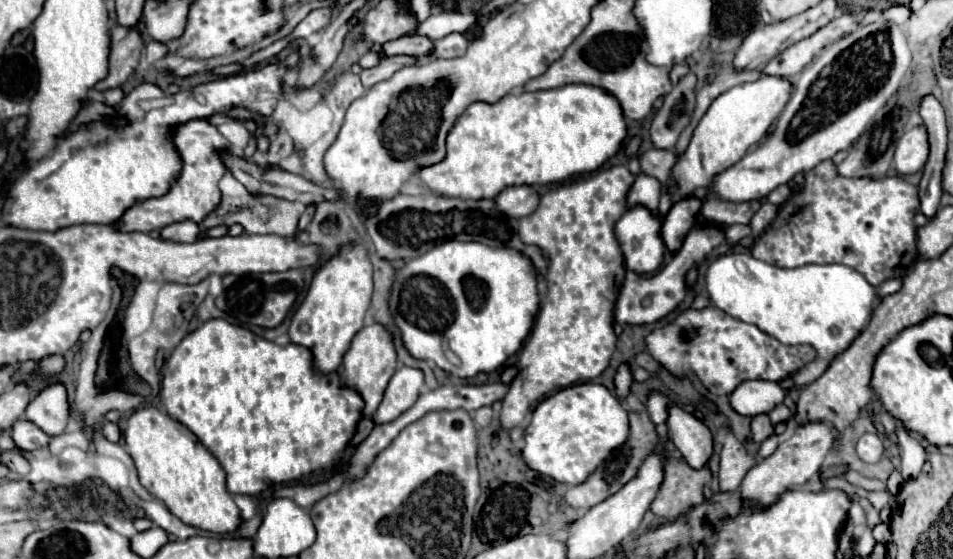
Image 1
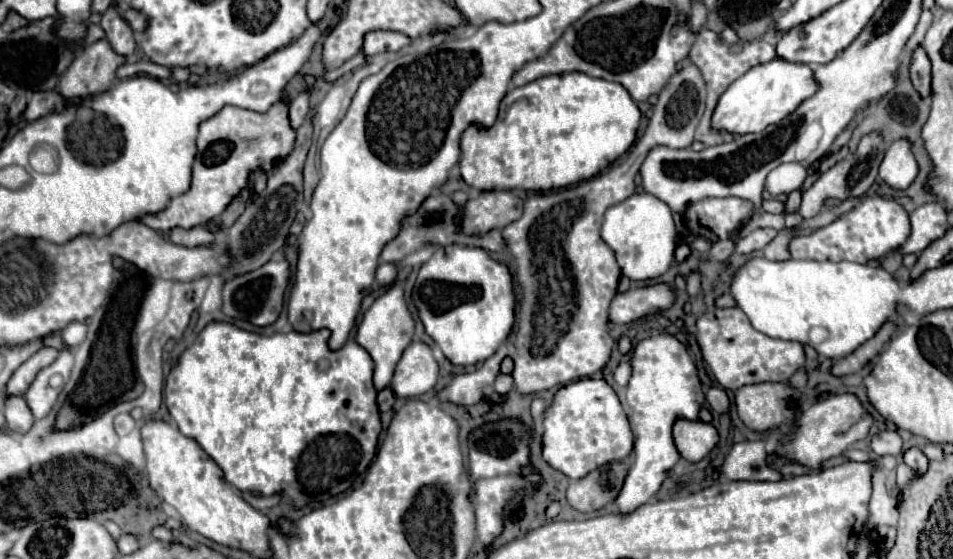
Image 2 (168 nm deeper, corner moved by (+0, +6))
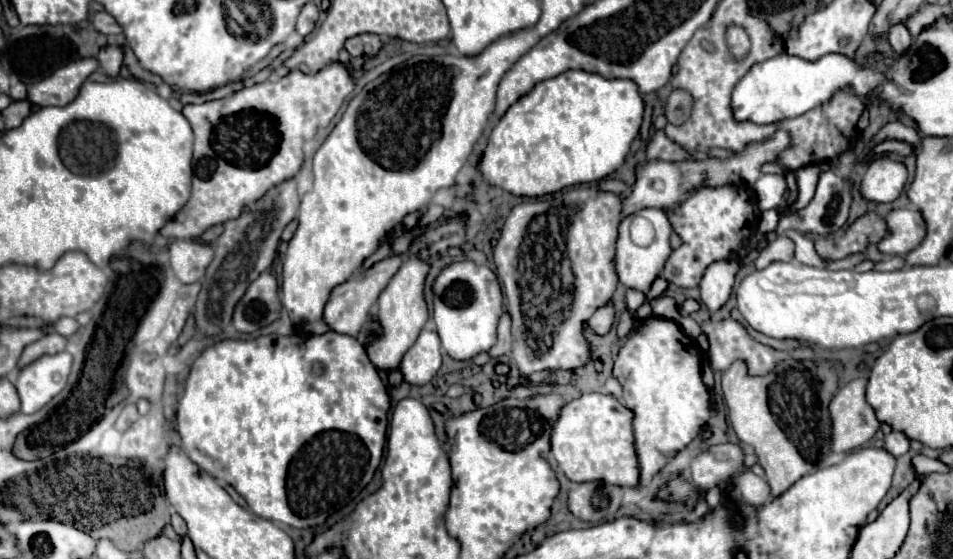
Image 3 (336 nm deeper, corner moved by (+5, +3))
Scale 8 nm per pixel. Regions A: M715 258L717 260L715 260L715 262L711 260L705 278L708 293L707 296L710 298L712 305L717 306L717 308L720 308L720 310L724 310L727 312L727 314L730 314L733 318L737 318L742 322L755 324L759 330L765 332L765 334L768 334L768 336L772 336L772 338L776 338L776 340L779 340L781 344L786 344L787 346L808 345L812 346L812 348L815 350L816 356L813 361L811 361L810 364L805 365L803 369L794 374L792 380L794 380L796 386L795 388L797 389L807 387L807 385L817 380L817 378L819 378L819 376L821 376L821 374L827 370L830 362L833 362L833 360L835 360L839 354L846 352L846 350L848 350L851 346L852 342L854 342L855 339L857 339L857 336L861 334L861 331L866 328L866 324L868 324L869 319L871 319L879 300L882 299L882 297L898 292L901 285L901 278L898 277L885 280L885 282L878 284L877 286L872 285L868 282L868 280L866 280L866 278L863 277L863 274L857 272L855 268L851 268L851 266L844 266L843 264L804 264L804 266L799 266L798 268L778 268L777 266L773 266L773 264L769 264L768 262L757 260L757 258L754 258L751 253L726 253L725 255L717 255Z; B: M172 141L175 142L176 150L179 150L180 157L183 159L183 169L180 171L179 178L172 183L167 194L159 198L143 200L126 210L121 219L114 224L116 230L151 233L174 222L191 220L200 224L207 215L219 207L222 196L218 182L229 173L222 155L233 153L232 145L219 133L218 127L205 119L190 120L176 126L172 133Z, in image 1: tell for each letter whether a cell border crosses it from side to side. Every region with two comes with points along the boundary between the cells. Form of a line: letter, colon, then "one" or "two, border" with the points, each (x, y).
A: one
B: one

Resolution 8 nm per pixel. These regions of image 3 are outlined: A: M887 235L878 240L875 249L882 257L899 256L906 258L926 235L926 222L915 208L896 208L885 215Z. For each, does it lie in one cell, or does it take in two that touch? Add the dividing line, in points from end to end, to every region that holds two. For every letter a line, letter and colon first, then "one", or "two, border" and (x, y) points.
A: one

